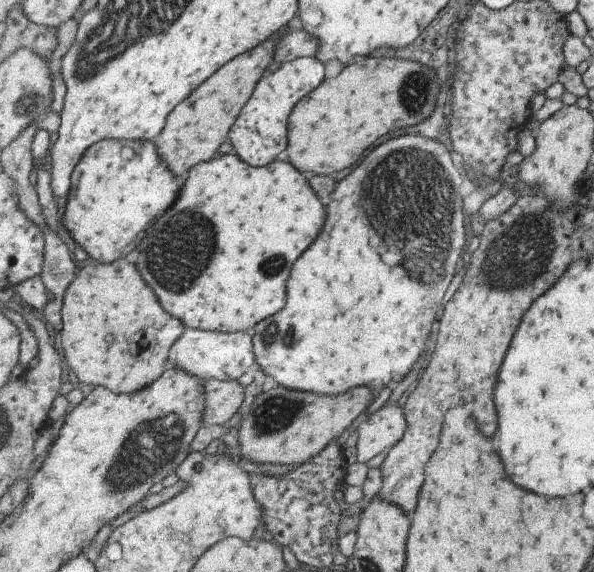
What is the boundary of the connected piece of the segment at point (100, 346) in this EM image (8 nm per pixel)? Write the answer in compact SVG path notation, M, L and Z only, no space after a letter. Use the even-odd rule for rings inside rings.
M127 259L119 260L119 261L110 263L110 264L101 264L100 262L93 261L89 265L88 264L84 265L80 269L80 272L77 274L76 278L73 278L70 281L69 289L66 291L65 299L63 301L63 311L62 312L63 312L63 331L61 331L61 335L58 336L57 343L62 346L63 352L65 355L65 359L67 359L67 365L69 365L69 367L72 369L73 373L75 373L80 385L82 385L83 387L86 387L88 385L91 385L94 387L107 387L107 388L111 389L111 391L117 392L117 395L133 395L133 394L137 393L137 391L143 391L143 389L147 389L147 387L151 387L151 385L153 385L153 383L155 383L156 381L159 381L159 379L161 379L161 377L163 377L163 375L165 375L165 373L167 373L167 371L169 371L169 368L172 365L171 359L169 359L169 355L172 354L172 349L173 349L173 347L175 347L177 339L179 339L181 337L181 335L183 335L185 333L185 330L187 329L187 327L185 327L185 324L181 323L181 319L177 319L177 316L171 315L171 313L167 313L167 311L165 311L165 309L163 309L163 305L161 305L161 301L159 301L159 297L157 297L157 293L155 293L155 291L153 291L153 289L151 289L151 287L149 287L149 283L147 283L147 281L145 281L145 279L143 279L143 275L141 275L141 273L139 273L139 267L137 267L137 263L133 263L133 261L127 261ZM147 327L151 327L151 329L153 329L153 327L155 327L155 331L157 331L157 341L159 341L159 347L157 347L157 353L155 353L155 357L151 357L151 359L149 359L149 361L137 361L137 359L135 359L135 357L133 357L133 353L131 353L131 349L129 349L129 337L131 337L131 335L133 335L133 333L137 333L137 331L143 331L143 329L147 329Z

